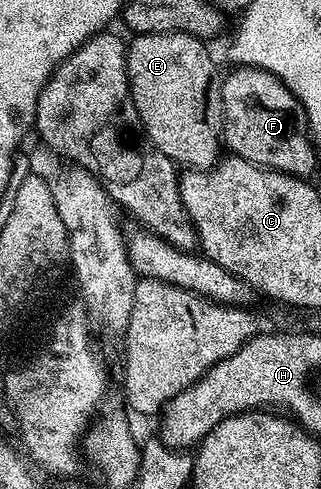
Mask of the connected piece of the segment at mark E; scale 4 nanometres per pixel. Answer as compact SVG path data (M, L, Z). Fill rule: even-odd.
M141 33L131 40L126 45L128 86L147 144L185 170L212 168L222 153L224 108L207 44L190 33Z

